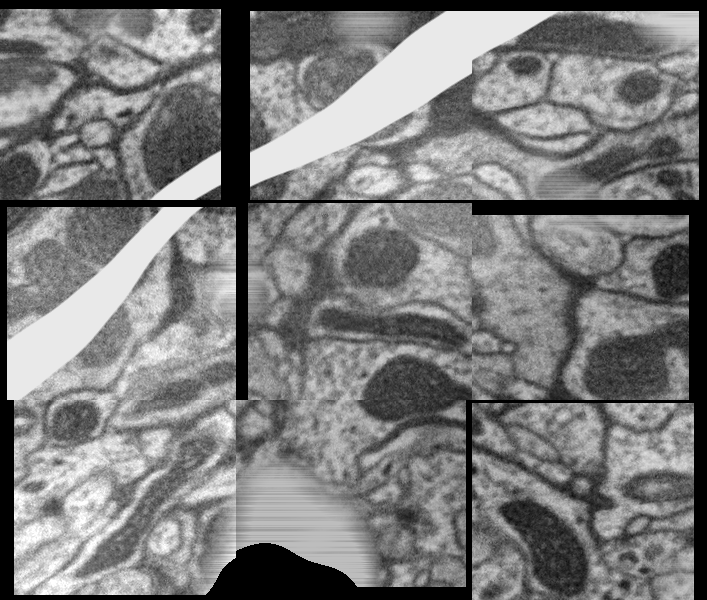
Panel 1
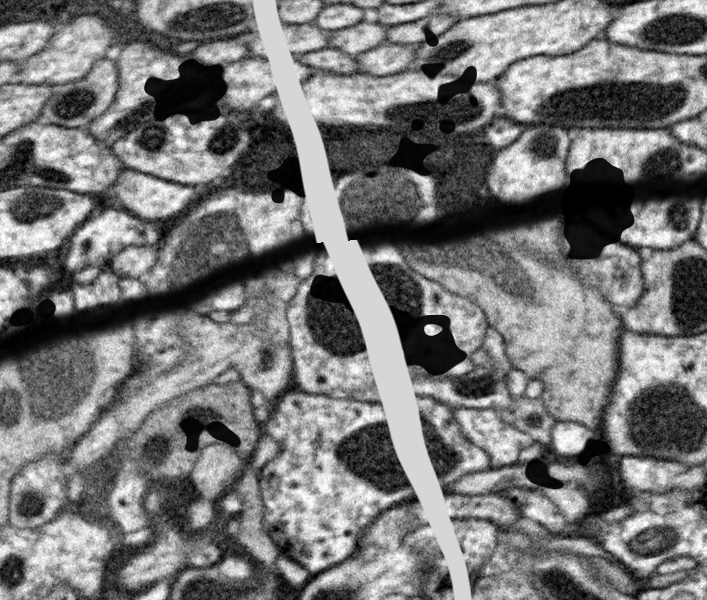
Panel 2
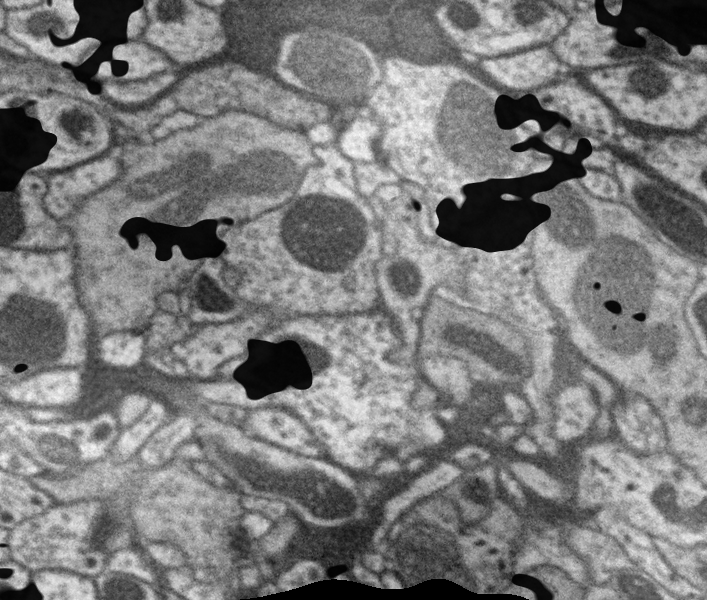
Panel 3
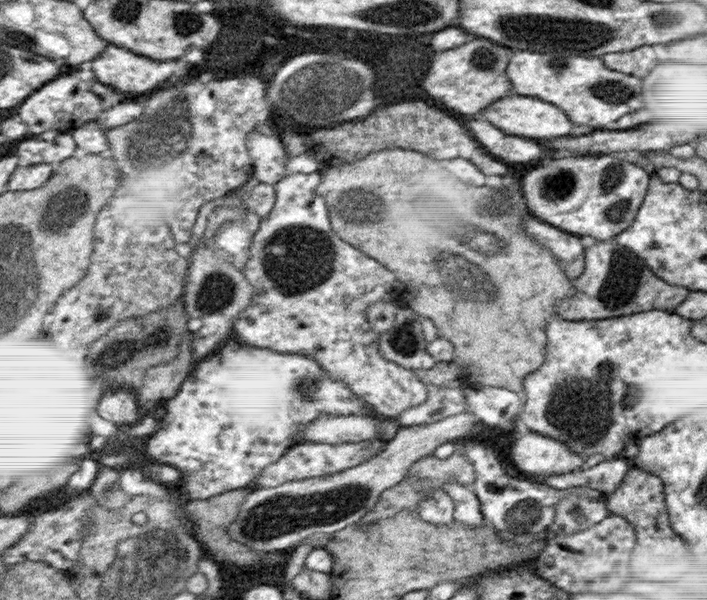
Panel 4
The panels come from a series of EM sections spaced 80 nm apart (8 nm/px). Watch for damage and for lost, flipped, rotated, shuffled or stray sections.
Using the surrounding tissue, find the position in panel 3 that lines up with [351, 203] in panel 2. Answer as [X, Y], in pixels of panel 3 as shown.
[365, 71]

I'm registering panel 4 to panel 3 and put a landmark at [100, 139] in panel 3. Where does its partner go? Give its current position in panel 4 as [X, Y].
[531, 198]

